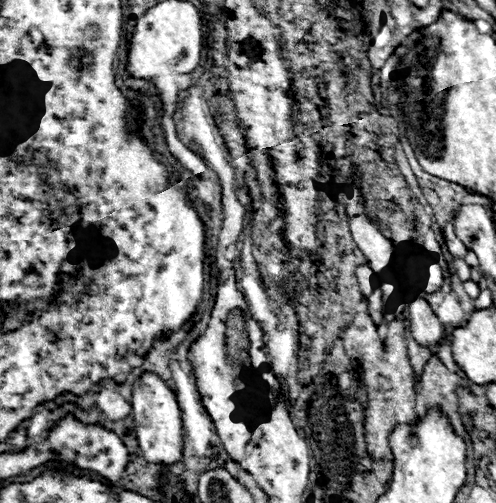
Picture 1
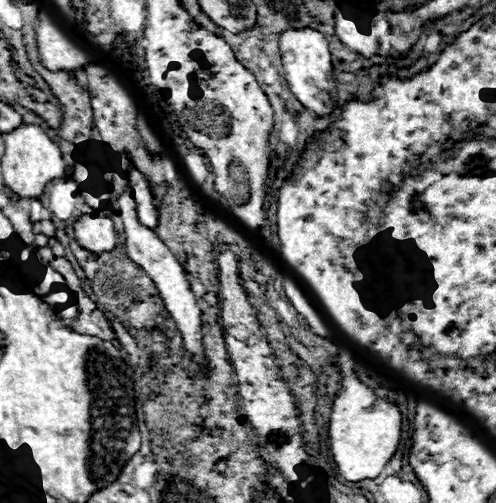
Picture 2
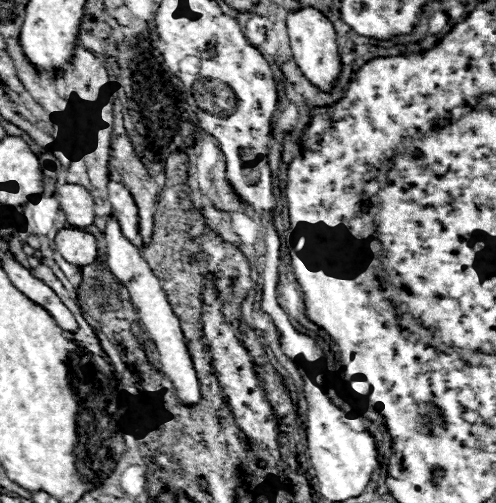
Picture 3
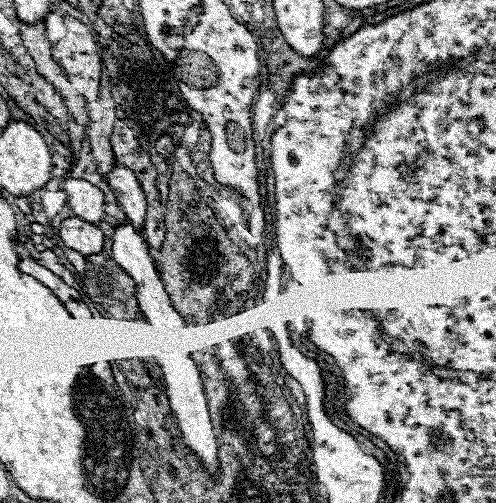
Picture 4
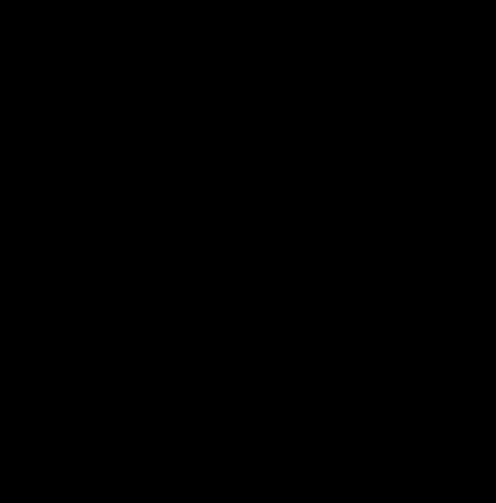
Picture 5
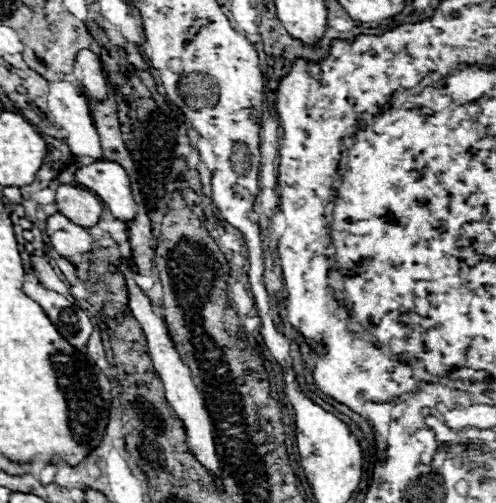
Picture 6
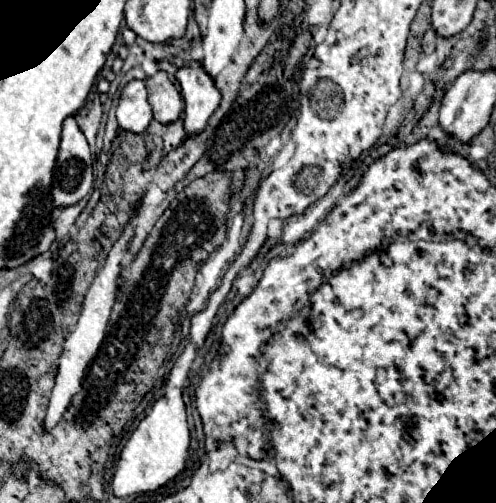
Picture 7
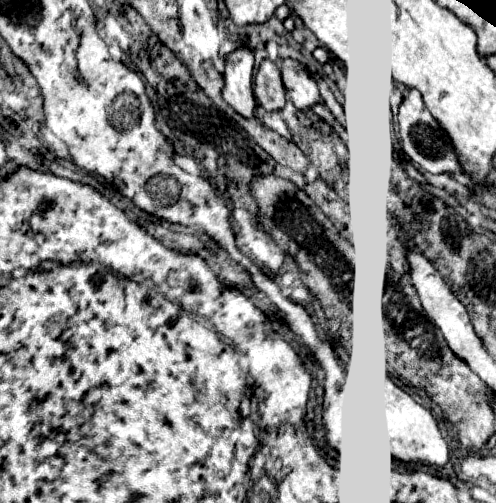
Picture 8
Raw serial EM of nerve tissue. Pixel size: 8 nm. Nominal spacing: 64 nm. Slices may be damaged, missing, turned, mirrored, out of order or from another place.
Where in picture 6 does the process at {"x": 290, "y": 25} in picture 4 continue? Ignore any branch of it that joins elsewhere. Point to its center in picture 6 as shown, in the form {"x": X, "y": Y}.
{"x": 299, "y": 2}

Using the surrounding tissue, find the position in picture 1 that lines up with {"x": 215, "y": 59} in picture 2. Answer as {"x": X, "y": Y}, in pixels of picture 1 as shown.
{"x": 246, "y": 457}

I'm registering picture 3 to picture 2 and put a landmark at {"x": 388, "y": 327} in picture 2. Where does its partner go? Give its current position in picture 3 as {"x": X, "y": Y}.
{"x": 407, "y": 307}

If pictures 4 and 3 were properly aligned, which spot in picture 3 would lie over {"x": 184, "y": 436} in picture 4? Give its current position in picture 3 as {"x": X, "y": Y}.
{"x": 172, "y": 397}

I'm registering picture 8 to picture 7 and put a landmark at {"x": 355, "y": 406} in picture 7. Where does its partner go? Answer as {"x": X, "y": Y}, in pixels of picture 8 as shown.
{"x": 157, "y": 426}

